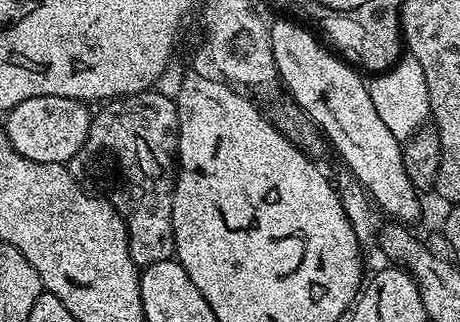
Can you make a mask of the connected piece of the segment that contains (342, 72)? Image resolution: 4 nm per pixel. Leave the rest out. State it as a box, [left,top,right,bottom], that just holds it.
[269,19,422,223]

